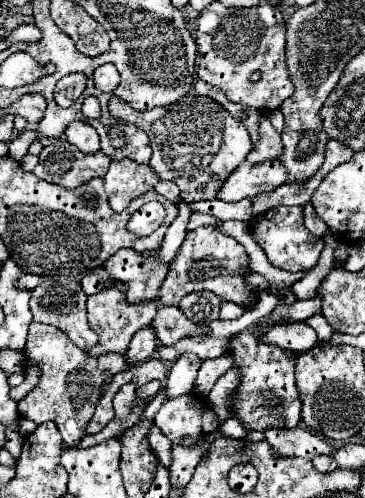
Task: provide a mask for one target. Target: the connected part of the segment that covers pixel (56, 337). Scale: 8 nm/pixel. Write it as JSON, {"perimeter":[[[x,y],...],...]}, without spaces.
{"perimeter":[[[42,323],[30,325],[24,355],[30,361],[36,361],[36,365],[42,369],[42,377],[38,387],[18,403],[20,415],[36,423],[56,423],[62,439],[68,445],[76,445],[84,437],[86,425],[94,415],[104,381],[124,369],[124,357],[118,353],[104,353],[100,357],[92,357],[86,351],[78,349],[58,327]]]}

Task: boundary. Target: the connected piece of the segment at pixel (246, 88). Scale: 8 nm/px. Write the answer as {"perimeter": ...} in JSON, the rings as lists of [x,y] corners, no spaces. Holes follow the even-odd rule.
{"perimeter":[[[214,1],[198,15],[196,73],[202,81],[224,91],[232,103],[272,111],[278,109],[294,89],[284,63],[284,45],[284,17],[276,5],[264,1],[256,7],[236,9]],[[252,71],[262,73],[258,83],[250,81]]]}

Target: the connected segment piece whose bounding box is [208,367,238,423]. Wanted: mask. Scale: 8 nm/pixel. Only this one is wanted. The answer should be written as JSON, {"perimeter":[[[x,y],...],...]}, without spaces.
{"perimeter":[[[234,367],[222,375],[216,385],[212,387],[210,395],[208,395],[208,403],[212,407],[212,411],[218,415],[218,421],[224,423],[226,419],[232,417],[232,411],[230,411],[230,399],[234,395],[234,387],[238,385],[238,371],[234,371]]]}

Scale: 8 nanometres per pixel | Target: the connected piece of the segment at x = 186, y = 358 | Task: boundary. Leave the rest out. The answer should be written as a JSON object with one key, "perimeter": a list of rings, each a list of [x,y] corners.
{"perimeter":[[[182,353],[168,373],[168,385],[164,387],[168,397],[178,397],[178,395],[190,393],[200,365],[202,365],[202,359],[198,359],[198,355]]]}

